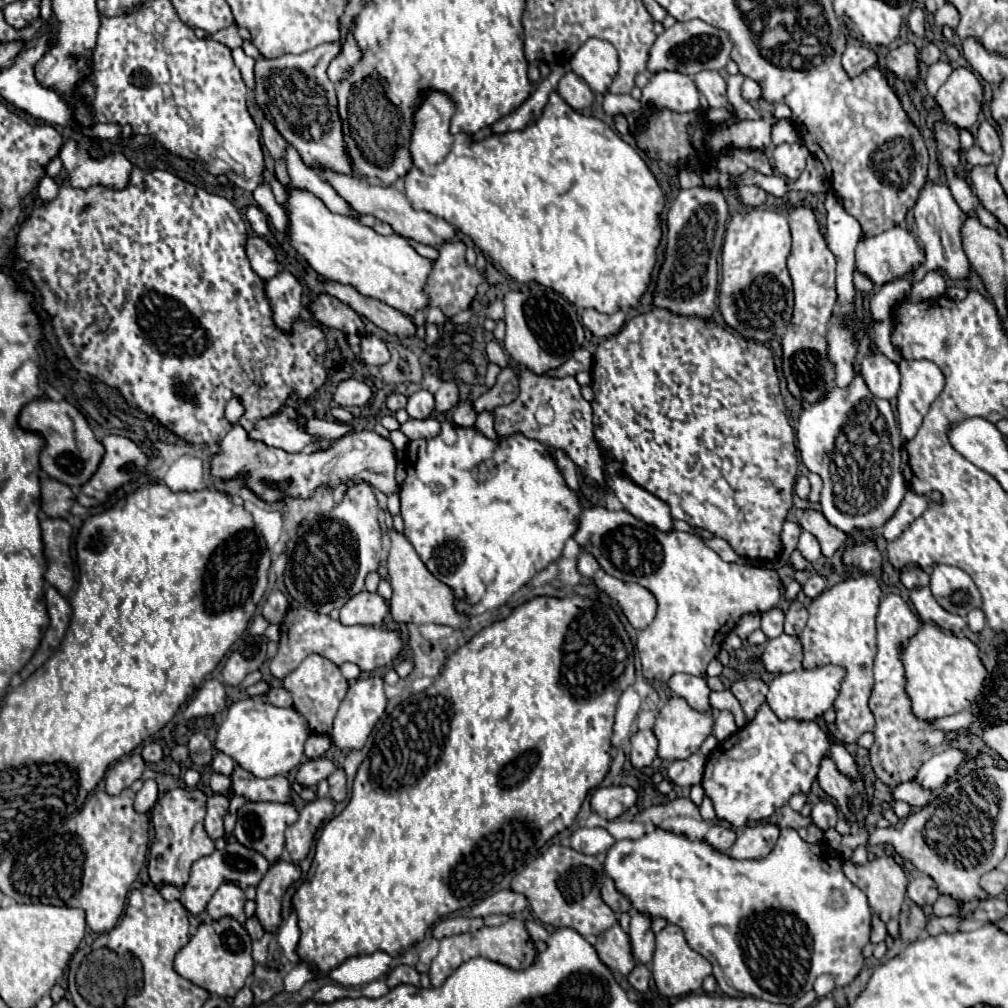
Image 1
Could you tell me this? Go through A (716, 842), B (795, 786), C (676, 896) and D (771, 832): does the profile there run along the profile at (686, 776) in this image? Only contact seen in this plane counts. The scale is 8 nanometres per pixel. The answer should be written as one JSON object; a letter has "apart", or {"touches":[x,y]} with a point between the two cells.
{"A":"apart","B":{"touches":[704,769]},"C":"apart","D":"apart"}

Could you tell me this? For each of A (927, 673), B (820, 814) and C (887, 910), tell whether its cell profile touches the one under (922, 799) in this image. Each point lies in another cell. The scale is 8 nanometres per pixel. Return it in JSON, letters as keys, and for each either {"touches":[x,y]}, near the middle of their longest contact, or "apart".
{"A":"apart","B":"apart","C":"apart"}

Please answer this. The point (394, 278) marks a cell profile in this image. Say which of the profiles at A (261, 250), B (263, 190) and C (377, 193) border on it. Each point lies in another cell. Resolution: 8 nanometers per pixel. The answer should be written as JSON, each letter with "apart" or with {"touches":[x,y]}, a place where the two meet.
{"A":"apart","B":{"touches":[286,218]},"C":{"touches":[401,235]}}

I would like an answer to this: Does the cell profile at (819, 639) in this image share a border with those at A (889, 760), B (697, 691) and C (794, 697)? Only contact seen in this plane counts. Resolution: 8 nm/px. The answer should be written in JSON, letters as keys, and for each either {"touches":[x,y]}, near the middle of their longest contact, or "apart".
{"A":{"touches":[873,666]},"B":"apart","C":{"touches":[840,681]}}

